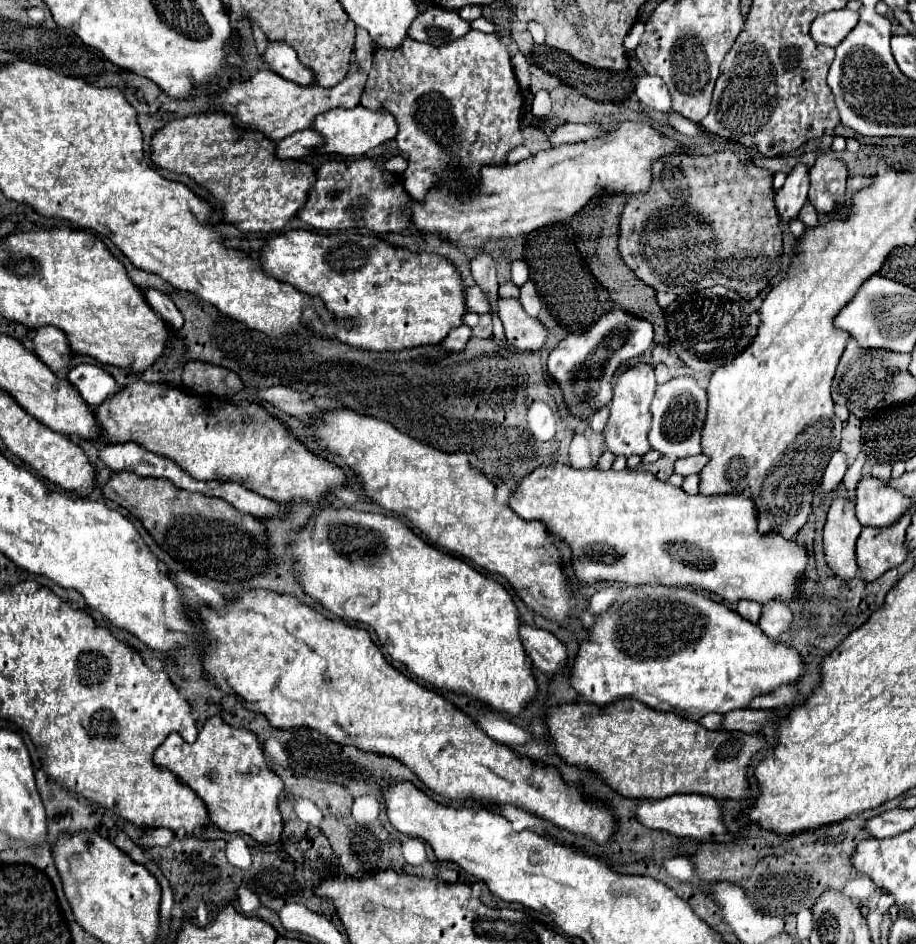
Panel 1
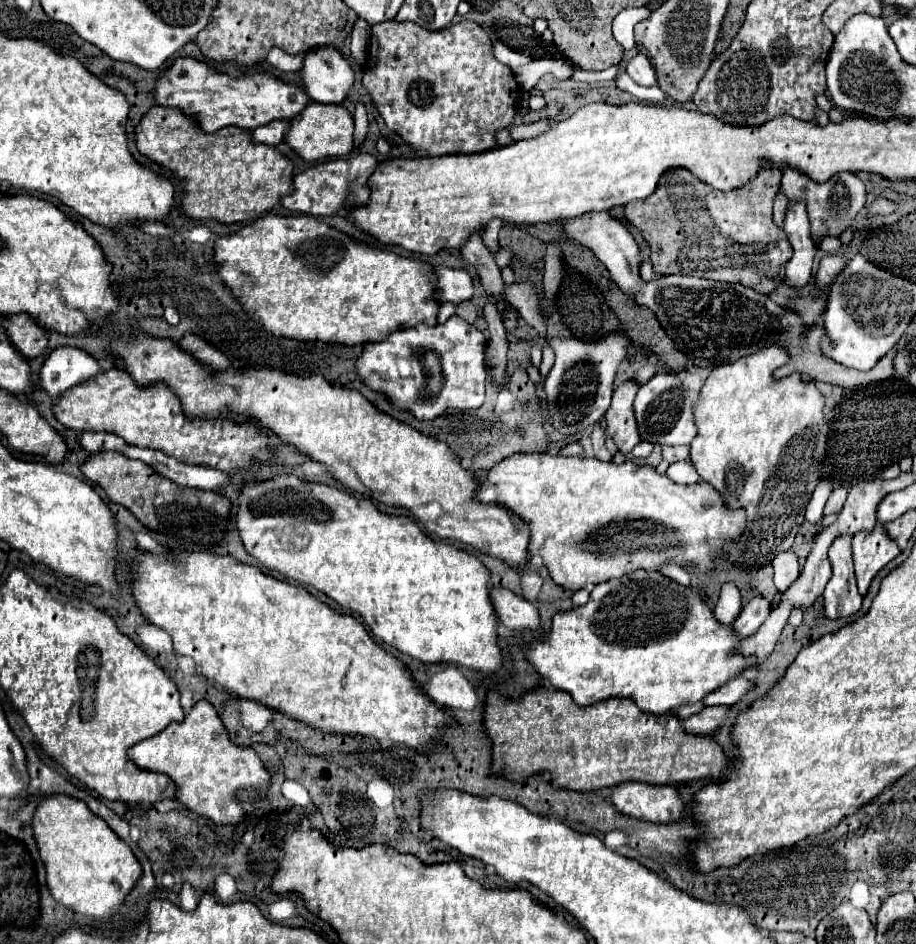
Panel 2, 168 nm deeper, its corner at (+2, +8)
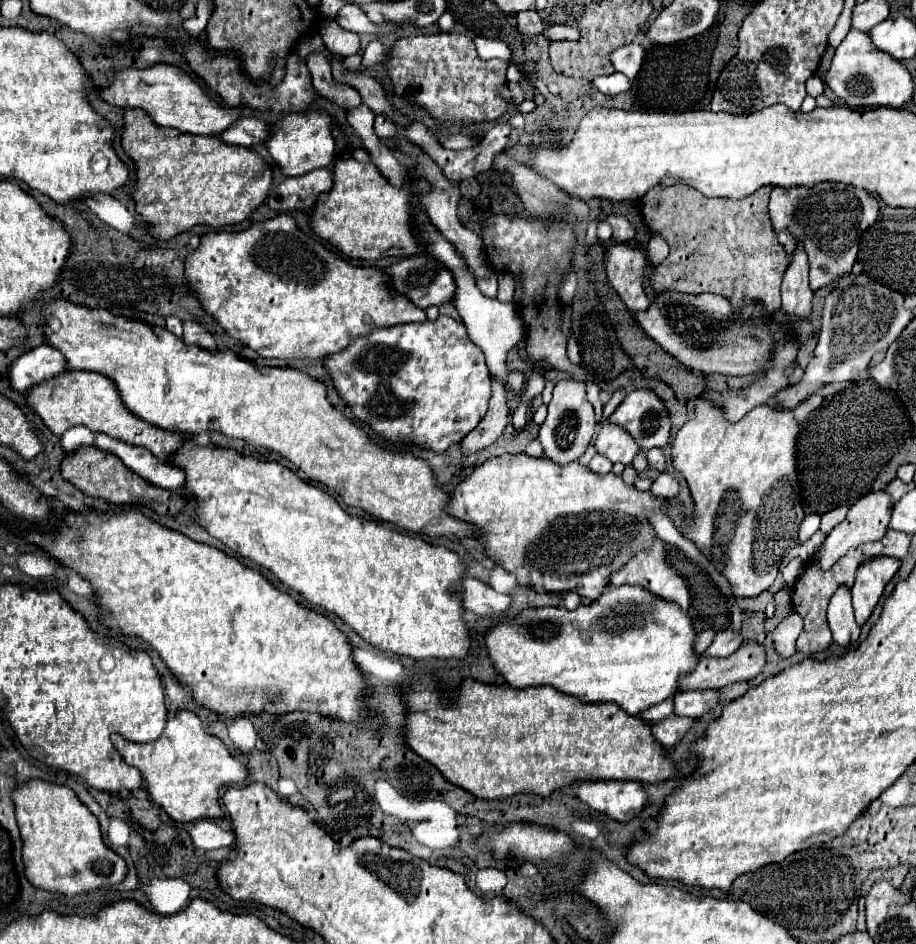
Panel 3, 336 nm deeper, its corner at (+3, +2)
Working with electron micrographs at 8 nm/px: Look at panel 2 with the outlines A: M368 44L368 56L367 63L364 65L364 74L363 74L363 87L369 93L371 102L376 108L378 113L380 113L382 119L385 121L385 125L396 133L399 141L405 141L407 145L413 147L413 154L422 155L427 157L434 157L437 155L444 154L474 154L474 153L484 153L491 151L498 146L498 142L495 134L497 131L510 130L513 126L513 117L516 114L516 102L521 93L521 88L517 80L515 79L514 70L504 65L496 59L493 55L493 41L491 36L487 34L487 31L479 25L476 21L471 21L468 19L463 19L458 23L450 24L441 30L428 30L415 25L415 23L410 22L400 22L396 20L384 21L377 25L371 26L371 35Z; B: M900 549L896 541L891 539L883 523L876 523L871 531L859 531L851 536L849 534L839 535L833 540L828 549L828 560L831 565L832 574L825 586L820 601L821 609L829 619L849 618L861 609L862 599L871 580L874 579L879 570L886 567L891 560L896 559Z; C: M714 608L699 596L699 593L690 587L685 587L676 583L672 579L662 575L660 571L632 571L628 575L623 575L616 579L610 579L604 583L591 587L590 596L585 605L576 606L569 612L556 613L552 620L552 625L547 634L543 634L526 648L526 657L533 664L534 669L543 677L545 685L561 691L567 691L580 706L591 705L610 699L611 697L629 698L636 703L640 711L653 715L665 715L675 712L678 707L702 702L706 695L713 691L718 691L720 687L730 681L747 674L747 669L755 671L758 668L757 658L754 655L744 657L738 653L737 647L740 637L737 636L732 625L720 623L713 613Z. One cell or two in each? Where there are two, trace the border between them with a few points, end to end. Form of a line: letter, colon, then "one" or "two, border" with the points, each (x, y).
A: one
B: two, border (853, 536), (851, 540), (853, 572), (858, 592), (862, 596)
C: one

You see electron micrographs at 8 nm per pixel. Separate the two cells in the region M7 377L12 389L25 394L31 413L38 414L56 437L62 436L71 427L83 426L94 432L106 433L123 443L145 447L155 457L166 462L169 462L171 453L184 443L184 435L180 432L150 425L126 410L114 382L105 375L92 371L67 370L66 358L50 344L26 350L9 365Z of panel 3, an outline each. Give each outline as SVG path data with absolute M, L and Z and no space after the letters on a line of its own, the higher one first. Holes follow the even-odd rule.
M42 344L26 350L7 368L11 388L25 394L34 385L53 380L67 371L66 358L50 344Z
M67 370L53 380L42 381L28 389L25 398L31 413L38 414L56 437L62 436L71 427L83 426L94 432L106 433L123 443L145 447L166 462L169 462L171 453L184 443L184 435L180 432L150 425L126 410L114 382L98 372Z

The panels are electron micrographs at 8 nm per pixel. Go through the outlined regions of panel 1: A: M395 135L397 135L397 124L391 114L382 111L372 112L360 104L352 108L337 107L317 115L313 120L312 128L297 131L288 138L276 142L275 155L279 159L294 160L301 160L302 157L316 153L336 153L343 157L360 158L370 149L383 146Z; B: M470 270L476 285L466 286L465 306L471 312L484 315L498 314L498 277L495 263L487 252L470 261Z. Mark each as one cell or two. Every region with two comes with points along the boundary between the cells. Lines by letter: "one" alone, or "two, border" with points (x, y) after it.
A: two, border (311, 128), (321, 137), (321, 143), (315, 150), (317, 152)
B: two, border (476, 285), (485, 294), (490, 311)

